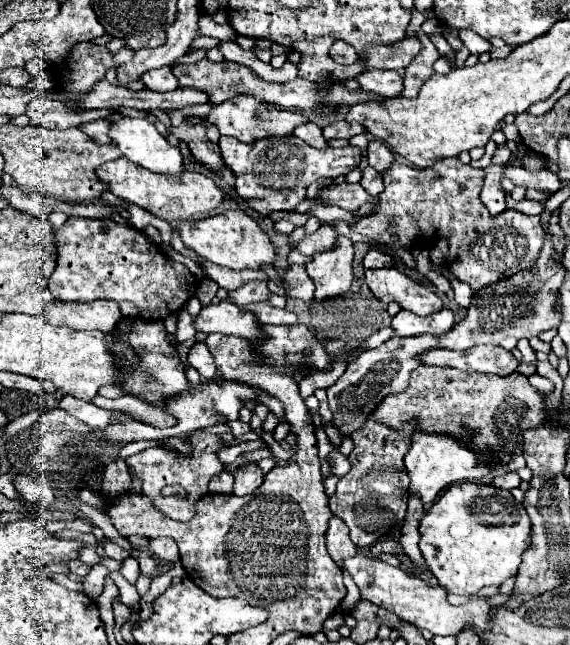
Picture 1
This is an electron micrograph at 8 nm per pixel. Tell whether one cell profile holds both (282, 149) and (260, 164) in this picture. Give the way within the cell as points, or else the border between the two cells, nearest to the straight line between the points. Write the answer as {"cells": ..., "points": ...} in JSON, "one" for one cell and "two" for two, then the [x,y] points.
{"cells":"one","points":[[271,157]]}

